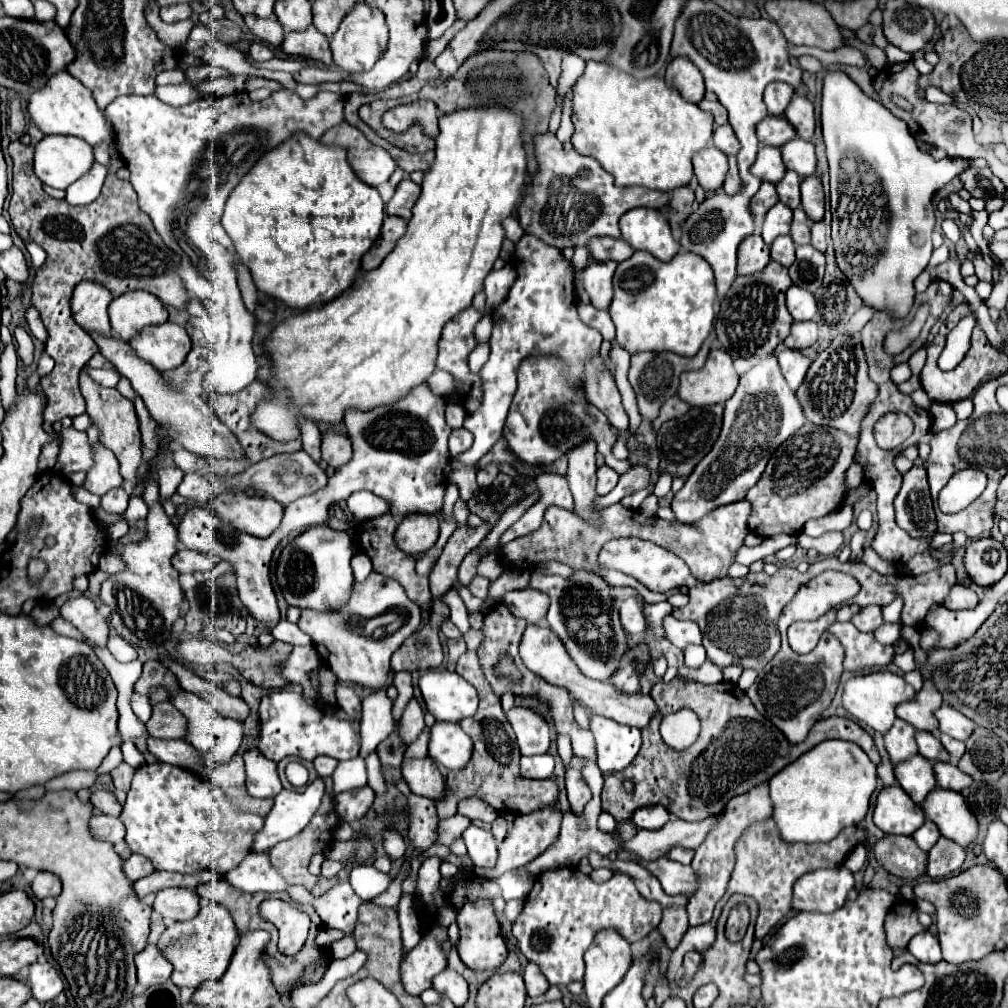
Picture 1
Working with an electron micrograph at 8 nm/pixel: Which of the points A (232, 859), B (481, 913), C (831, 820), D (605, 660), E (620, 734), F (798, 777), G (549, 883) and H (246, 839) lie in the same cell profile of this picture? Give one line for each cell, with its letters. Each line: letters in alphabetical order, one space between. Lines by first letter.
A H
B
C F
D
E
G

